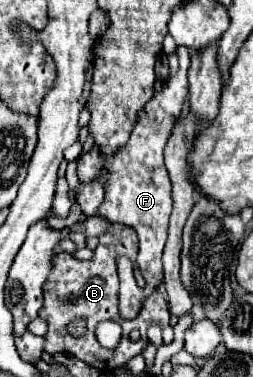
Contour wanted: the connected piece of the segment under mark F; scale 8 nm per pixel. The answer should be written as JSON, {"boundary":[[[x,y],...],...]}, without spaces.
{"boundary":[[[177,48],[177,58],[179,58],[179,72],[175,76],[171,76],[163,90],[157,92],[141,110],[139,114],[139,122],[131,132],[129,142],[113,156],[103,160],[99,150],[93,148],[91,152],[87,152],[85,156],[79,158],[79,180],[81,182],[89,182],[89,178],[97,178],[101,168],[107,168],[111,178],[105,186],[105,200],[99,208],[97,214],[109,218],[111,222],[119,222],[125,226],[131,226],[137,236],[139,236],[139,270],[147,282],[145,292],[153,290],[159,286],[159,282],[163,280],[163,266],[161,266],[161,254],[163,254],[163,246],[167,240],[167,226],[169,226],[169,216],[171,216],[171,182],[169,182],[169,174],[163,162],[163,150],[165,144],[171,136],[171,128],[175,124],[175,120],[179,118],[185,98],[187,98],[187,70],[191,66],[191,50],[185,48]]]}

